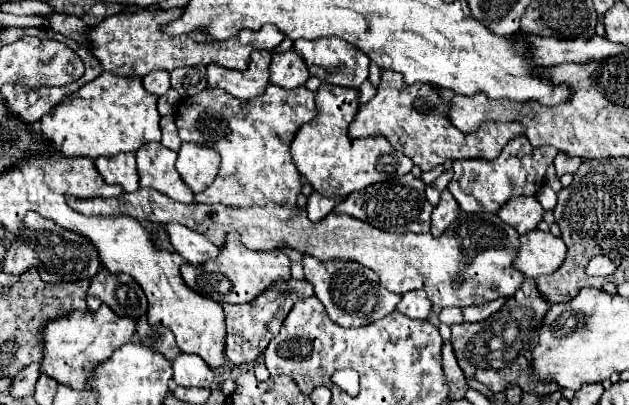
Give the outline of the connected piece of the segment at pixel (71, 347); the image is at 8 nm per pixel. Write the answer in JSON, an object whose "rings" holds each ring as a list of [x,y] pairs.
{"rings":[[[102,305],[98,311],[72,311],[64,317],[46,321],[40,329],[44,343],[44,359],[40,371],[70,389],[86,389],[86,379],[92,367],[112,355],[124,343],[130,343],[136,333],[136,321],[130,317],[118,317],[108,305]]]}

